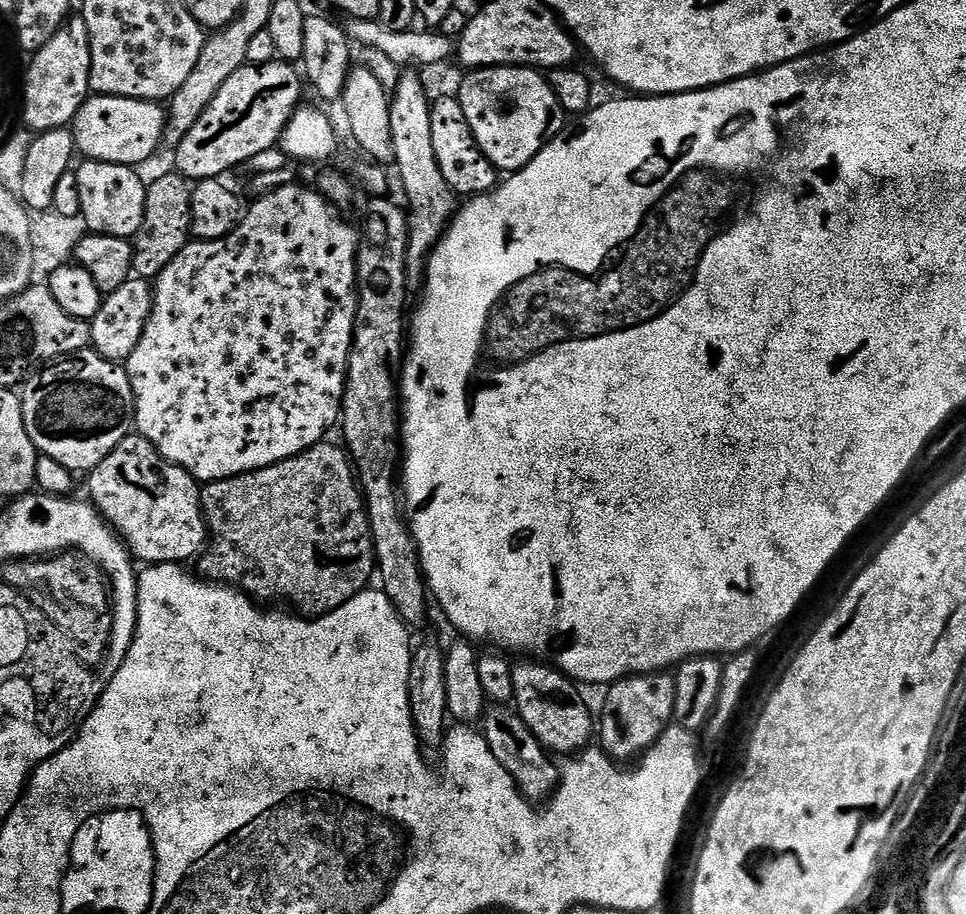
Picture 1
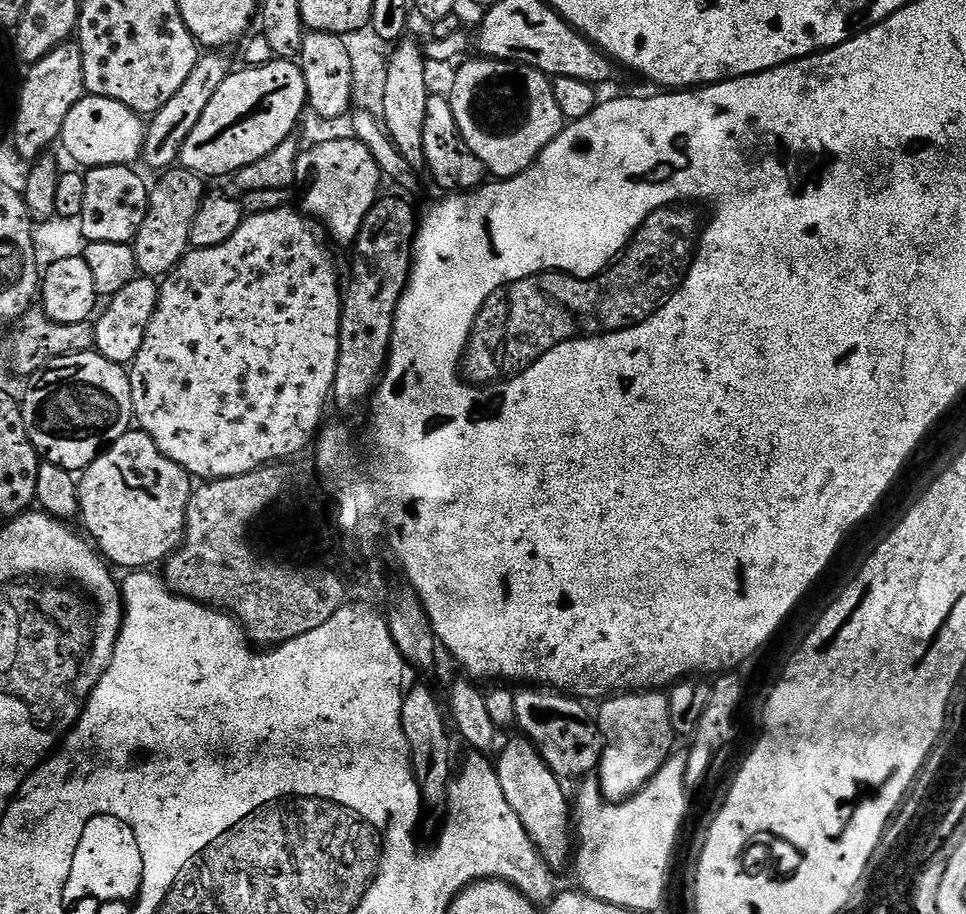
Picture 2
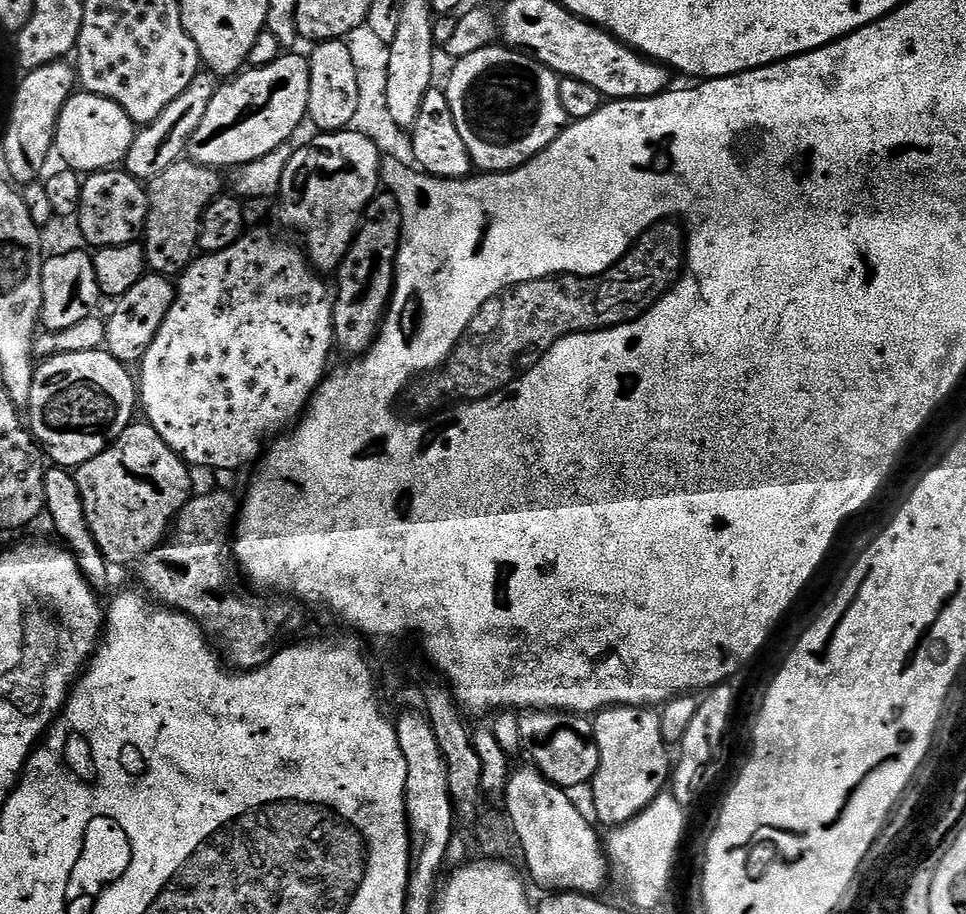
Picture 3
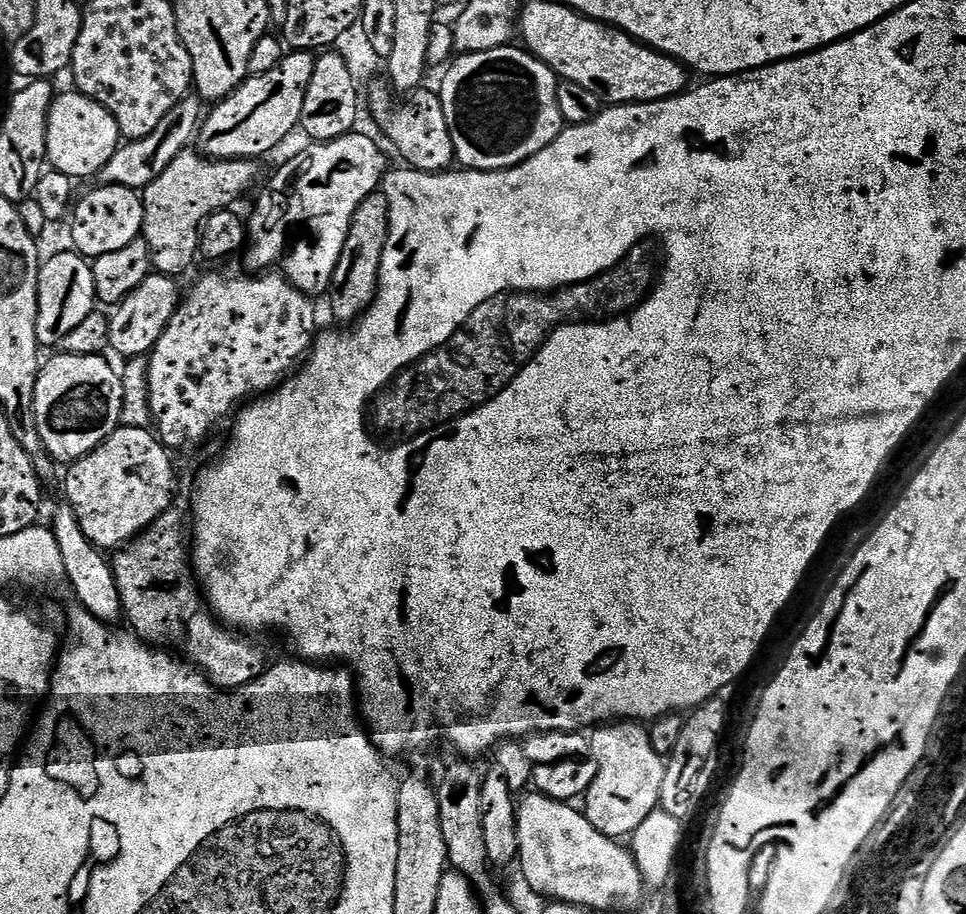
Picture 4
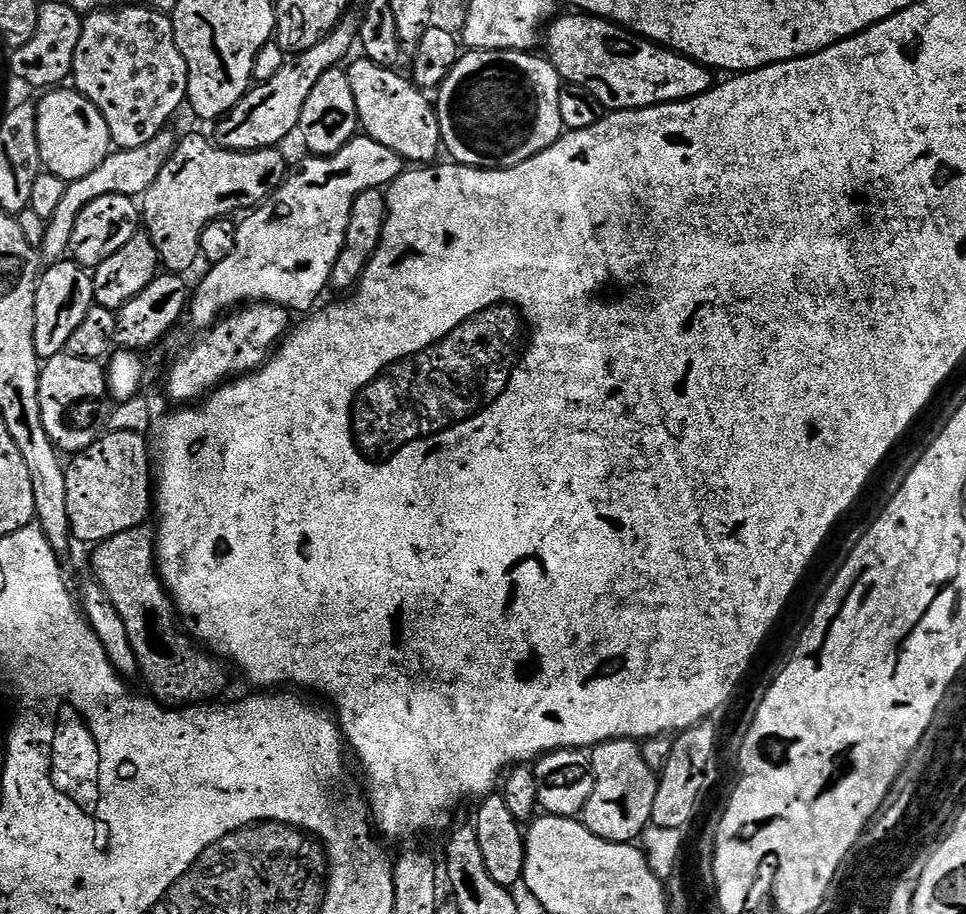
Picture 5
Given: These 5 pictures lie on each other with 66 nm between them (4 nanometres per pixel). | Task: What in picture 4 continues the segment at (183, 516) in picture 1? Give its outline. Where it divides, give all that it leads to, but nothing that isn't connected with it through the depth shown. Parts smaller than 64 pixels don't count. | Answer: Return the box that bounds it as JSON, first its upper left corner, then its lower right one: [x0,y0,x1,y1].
[63,426,176,550]

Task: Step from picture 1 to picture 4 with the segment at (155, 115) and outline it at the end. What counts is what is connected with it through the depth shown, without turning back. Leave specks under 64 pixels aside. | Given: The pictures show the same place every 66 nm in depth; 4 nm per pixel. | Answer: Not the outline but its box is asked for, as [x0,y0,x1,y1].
[46,90,122,178]

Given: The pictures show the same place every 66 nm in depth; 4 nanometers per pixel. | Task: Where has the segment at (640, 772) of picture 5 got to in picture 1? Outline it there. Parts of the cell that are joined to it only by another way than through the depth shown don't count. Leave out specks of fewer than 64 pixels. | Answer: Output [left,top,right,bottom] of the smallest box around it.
[598,672,675,761]

